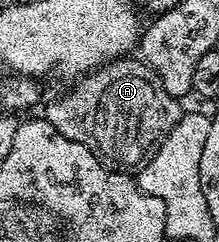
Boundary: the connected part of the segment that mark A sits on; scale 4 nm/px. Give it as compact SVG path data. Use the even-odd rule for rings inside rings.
M137 57L110 59L108 63L101 64L89 74L80 76L74 83L77 84L66 95L59 96L46 111L43 111L43 118L55 125L55 129L59 129L63 137L86 147L111 171L136 172L165 140L167 133L175 129L183 114L182 100L167 93L167 89L163 89L163 81L159 81L155 72Z

